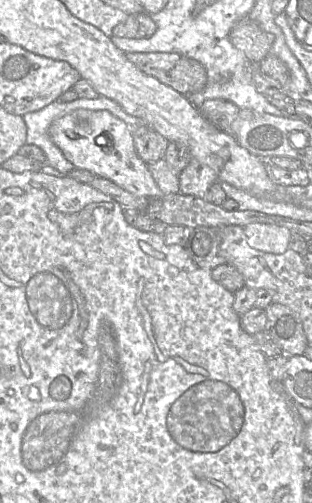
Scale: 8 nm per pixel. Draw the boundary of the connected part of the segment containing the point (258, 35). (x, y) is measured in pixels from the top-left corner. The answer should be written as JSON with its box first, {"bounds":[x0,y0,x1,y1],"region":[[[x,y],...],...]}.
{"bounds":[229,16,274,66],"region":[[[245,16],[234,24],[229,33],[229,39],[253,65],[258,66],[270,53],[274,35],[264,31],[249,16]]]}

